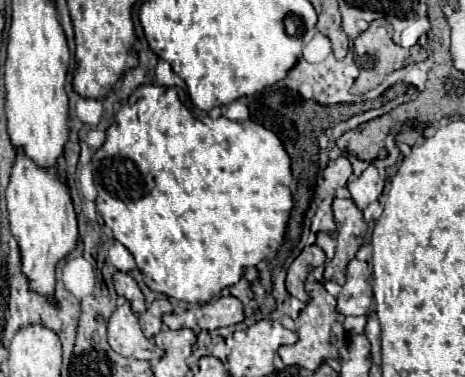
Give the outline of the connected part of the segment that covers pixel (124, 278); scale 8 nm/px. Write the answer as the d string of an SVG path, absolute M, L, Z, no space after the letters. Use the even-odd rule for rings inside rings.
M116 272L116 274L114 274L114 288L116 288L116 294L118 294L118 296L124 296L124 298L132 304L132 310L134 310L136 314L142 314L142 312L146 310L144 294L140 292L136 280L134 280L130 274Z

